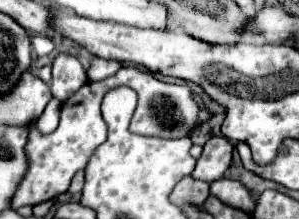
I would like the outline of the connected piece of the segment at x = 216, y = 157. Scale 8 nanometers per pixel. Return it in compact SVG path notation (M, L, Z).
M225 137L209 139L205 143L203 153L197 159L197 167L191 175L195 175L195 179L203 179L207 183L221 179L231 163L231 153L233 153L233 145L227 143Z

